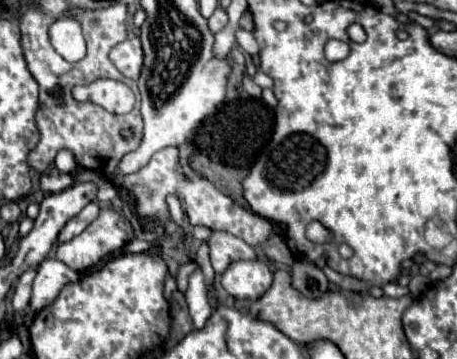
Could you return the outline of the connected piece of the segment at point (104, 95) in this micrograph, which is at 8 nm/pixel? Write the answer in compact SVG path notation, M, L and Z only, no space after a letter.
M95 80L95 84L89 84L89 86L75 86L73 88L73 98L77 102L91 101L117 115L121 114L116 112L131 112L133 106L135 106L135 96L131 92L131 88L117 80Z

